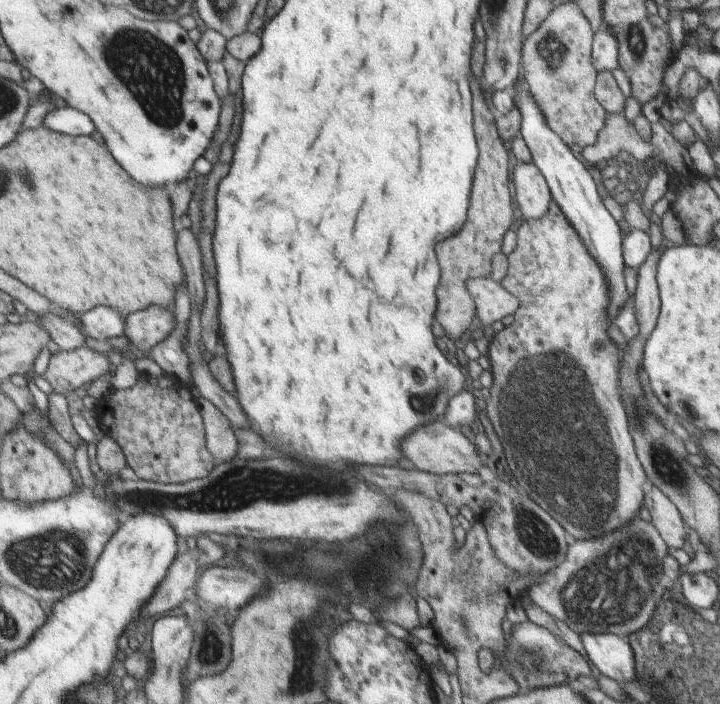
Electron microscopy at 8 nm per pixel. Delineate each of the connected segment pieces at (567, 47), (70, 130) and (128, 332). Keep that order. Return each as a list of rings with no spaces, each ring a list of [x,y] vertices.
[[[570,1],[554,5],[542,26],[522,41],[518,79],[531,84],[539,108],[547,112],[547,124],[567,145],[585,148],[595,144],[599,129],[604,126],[607,112],[594,96],[597,82],[592,64],[593,34],[590,24]]]
[[[61,107],[53,109],[44,120],[44,126],[58,133],[76,137],[93,134],[94,120],[79,109]]]
[[[153,305],[144,311],[137,311],[127,316],[124,335],[130,341],[128,348],[143,356],[149,355],[154,347],[174,331],[175,327],[177,327],[177,316],[174,310]]]

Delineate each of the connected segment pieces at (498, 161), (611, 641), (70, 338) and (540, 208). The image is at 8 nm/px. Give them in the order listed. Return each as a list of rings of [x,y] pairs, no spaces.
[[[469,78],[469,88],[473,96],[473,132],[475,142],[479,148],[479,158],[471,182],[471,196],[469,196],[469,210],[467,220],[463,224],[463,232],[457,232],[455,236],[449,236],[439,244],[439,264],[443,264],[443,280],[439,280],[439,312],[435,312],[437,324],[445,330],[447,338],[455,340],[473,320],[475,307],[469,294],[463,288],[463,282],[467,278],[473,278],[473,274],[488,274],[490,260],[493,254],[500,250],[503,232],[511,224],[511,194],[509,194],[509,178],[507,178],[507,154],[501,148],[501,142],[493,116],[481,96],[481,86],[477,80]]]
[[[613,633],[580,635],[585,658],[601,675],[624,684],[635,679],[633,653],[629,643]]]
[[[45,313],[38,316],[37,320],[52,336],[55,349],[76,351],[84,346],[85,335],[74,322],[69,322],[57,313]]]
[[[517,162],[514,168],[515,202],[522,219],[541,218],[552,201],[541,171],[531,163]]]

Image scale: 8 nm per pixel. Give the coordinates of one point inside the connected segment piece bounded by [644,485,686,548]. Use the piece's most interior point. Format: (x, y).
(666, 519)

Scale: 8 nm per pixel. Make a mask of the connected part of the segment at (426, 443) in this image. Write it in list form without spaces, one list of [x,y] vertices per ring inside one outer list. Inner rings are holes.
[[[435,421],[429,423],[419,430],[415,430],[409,438],[403,440],[401,452],[411,464],[420,471],[433,473],[436,475],[446,475],[449,473],[461,474],[461,472],[477,473],[477,470],[483,466],[483,463],[477,455],[477,449],[474,444],[461,434],[457,428],[453,428],[445,422]]]

